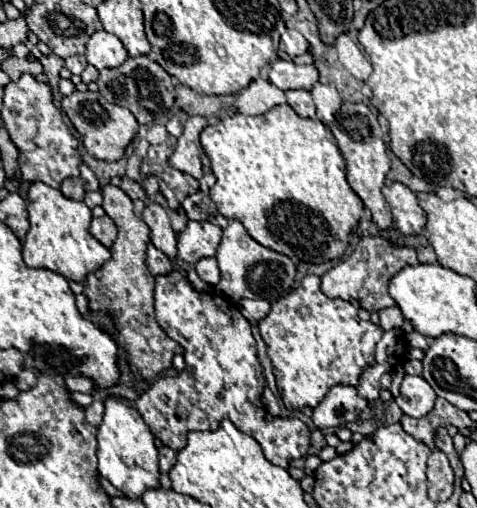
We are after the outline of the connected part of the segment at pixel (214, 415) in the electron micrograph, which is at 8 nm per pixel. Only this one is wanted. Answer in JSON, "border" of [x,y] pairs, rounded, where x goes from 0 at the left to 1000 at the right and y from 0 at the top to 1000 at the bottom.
{"border":[[[361,531],[327,547],[323,606],[335,646],[382,681],[390,705],[390,724],[373,740],[335,744],[281,791],[344,878],[373,890],[390,878],[394,850],[444,850],[470,823],[482,823],[499,846],[532,858],[574,917],[604,921],[612,906],[646,894],[650,843],[629,823],[558,827],[549,787],[558,748],[537,705],[537,673],[524,634],[486,591],[415,575],[373,531]]]}

